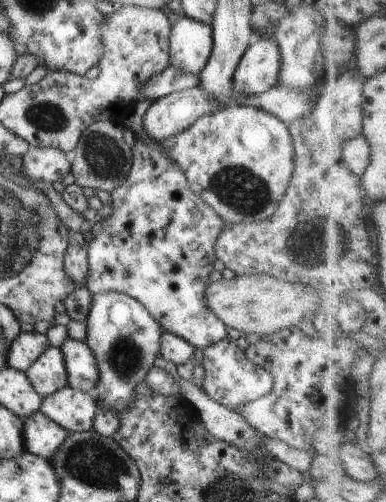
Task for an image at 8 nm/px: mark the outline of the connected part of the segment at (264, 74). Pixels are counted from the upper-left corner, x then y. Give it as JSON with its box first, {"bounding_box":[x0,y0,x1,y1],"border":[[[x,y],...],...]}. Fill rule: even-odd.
{"bounding_box":[233,37,282,94],"border":[[[261,37],[247,50],[234,74],[233,90],[261,94],[278,83],[282,68],[280,48],[274,39]]]}

